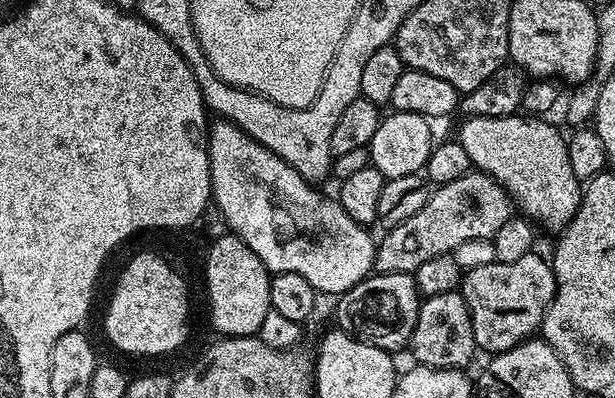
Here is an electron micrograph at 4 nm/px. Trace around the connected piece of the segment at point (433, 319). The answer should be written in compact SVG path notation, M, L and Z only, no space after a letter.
M461 291L445 292L425 297L419 303L416 330L408 345L417 363L433 368L461 368L479 351L476 338L472 334L472 316L464 302Z

